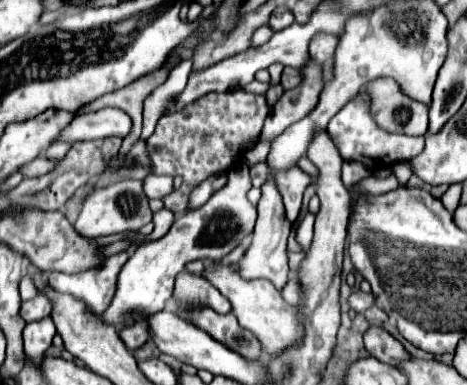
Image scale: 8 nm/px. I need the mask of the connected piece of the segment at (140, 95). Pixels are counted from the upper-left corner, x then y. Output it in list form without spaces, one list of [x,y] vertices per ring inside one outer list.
[[[162,67],[158,71],[154,71],[152,75],[144,75],[140,81],[134,81],[130,87],[118,89],[114,93],[102,95],[98,99],[94,99],[90,105],[84,105],[78,115],[86,115],[90,111],[98,111],[104,107],[120,107],[122,111],[126,111],[132,117],[132,129],[128,133],[128,137],[124,139],[118,157],[122,159],[126,155],[128,149],[132,149],[132,145],[140,139],[140,131],[142,131],[142,103],[146,99],[146,93],[150,89],[156,89],[158,85],[162,85],[170,75],[170,67]]]

